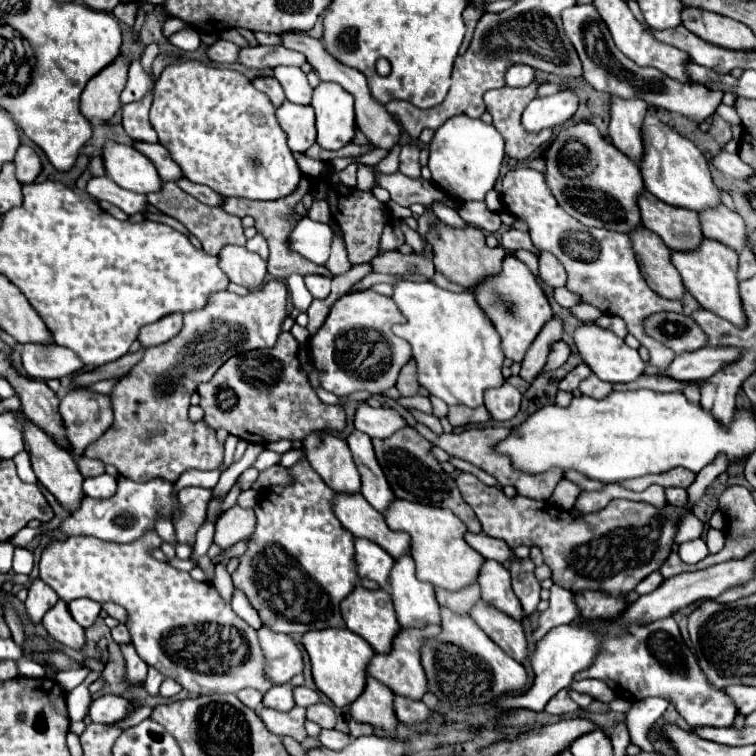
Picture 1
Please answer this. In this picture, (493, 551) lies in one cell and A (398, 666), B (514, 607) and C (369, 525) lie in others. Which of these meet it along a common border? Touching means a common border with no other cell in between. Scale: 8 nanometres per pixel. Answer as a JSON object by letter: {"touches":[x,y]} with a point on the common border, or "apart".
{"A":"apart","B":{"touches":[493,559]},"C":"apart"}

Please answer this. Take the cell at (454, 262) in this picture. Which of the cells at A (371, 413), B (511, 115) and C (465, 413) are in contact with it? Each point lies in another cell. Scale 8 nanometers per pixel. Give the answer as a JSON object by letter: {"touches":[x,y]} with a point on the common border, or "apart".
{"A":"apart","B":"apart","C":"apart"}

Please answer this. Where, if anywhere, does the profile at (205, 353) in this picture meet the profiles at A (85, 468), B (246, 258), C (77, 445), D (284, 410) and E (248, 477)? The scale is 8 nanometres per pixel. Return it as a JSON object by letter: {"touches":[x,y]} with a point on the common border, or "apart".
{"A":{"touches":[95,459]},"B":{"touches":[256,288]},"C":{"touches":[108,428]},"D":{"touches":[237,355]},"E":"apart"}

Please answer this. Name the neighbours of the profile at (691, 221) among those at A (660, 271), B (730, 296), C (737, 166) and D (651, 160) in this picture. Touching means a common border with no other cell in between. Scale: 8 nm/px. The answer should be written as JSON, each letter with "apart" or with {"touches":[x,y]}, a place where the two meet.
{"A":{"touches":[657,235]},"B":{"touches":[689,249]},"C":"apart","D":{"touches":[669,203]}}

